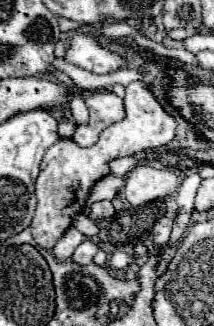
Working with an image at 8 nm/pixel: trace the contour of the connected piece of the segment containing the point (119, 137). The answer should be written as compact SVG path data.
M141 81L129 83L125 91L125 117L113 123L111 127L103 129L99 141L93 147L79 147L73 139L61 137L45 153L39 177L35 181L37 209L31 221L33 239L41 249L53 249L55 243L65 235L65 231L73 225L73 219L85 207L93 185L103 177L111 175L109 163L113 159L143 153L147 149L157 149L173 141L175 119L163 111L163 107L151 95L151 91L147 91Z

